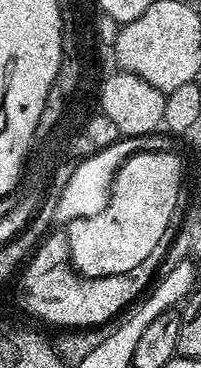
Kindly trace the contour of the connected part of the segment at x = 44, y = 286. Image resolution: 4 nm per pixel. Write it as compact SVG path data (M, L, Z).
M49 232L36 246L26 266L24 301L28 304L29 315L48 325L61 325L64 331L107 325L112 321L111 317L119 318L141 296L140 285L135 281L137 278L131 273L80 276L70 264L68 238L63 232Z

